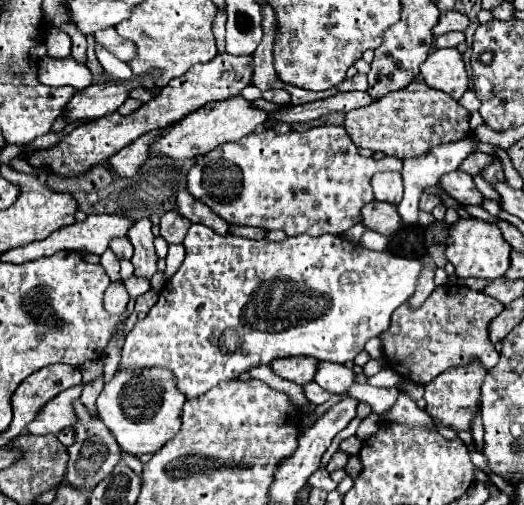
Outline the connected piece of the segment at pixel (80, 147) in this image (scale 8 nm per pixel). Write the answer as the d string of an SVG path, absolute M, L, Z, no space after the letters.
M229 53L217 55L213 61L195 65L183 77L173 79L167 87L161 89L161 93L155 99L151 99L151 103L145 103L131 115L121 115L117 111L107 113L91 123L83 123L75 127L71 133L63 135L57 145L49 149L37 149L35 153L31 153L31 165L43 167L43 163L47 163L47 167L51 167L51 171L55 171L59 177L67 177L67 171L71 171L71 177L79 177L93 165L107 161L111 155L115 155L115 151L121 151L123 147L131 145L137 137L145 135L147 131L165 129L167 125L177 123L185 115L197 111L205 103L223 101L239 95L239 91L251 83L251 71L253 71L251 55L241 55L241 57Z

